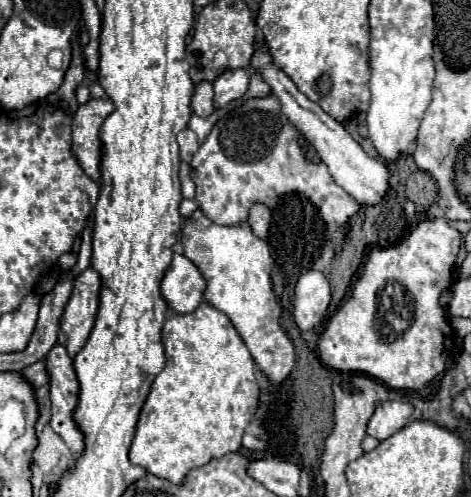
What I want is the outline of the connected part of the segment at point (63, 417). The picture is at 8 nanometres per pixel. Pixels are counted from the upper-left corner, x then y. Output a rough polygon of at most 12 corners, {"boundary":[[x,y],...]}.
{"boundary":[[65,346],[45,356],[51,428],[73,458],[83,434],[73,422],[79,382]]}

